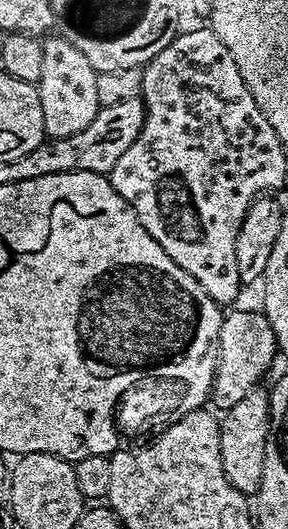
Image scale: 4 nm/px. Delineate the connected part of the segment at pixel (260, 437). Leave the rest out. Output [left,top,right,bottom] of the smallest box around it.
[219,390,271,498]

